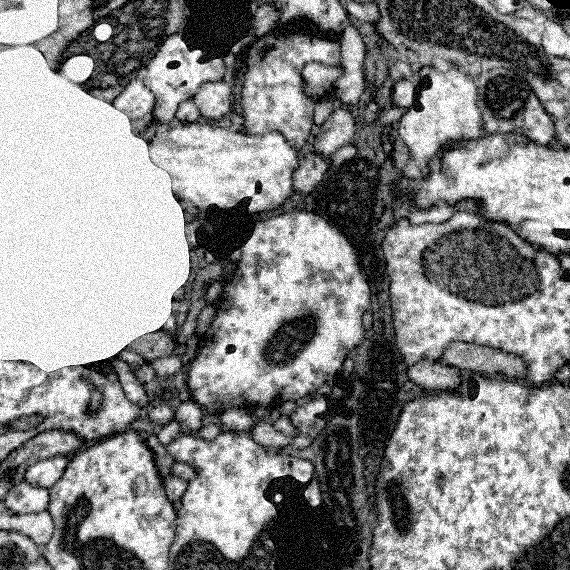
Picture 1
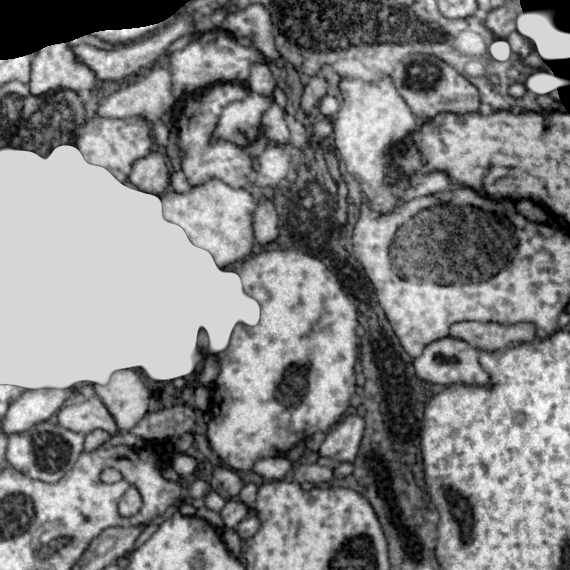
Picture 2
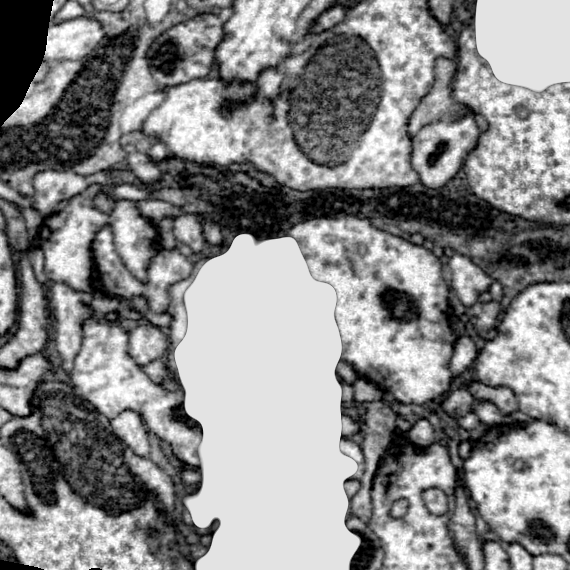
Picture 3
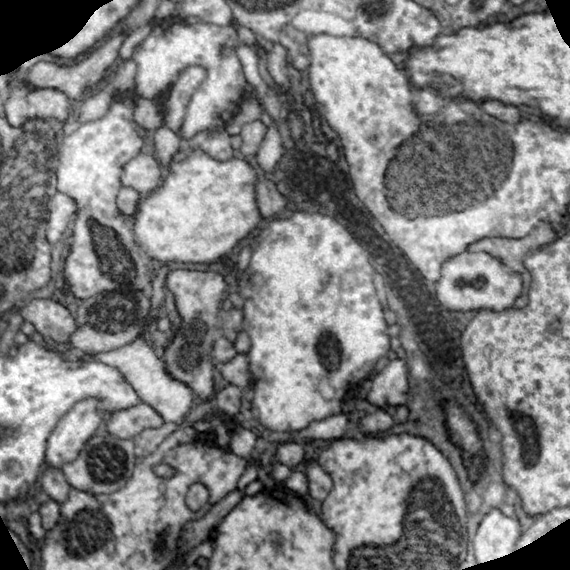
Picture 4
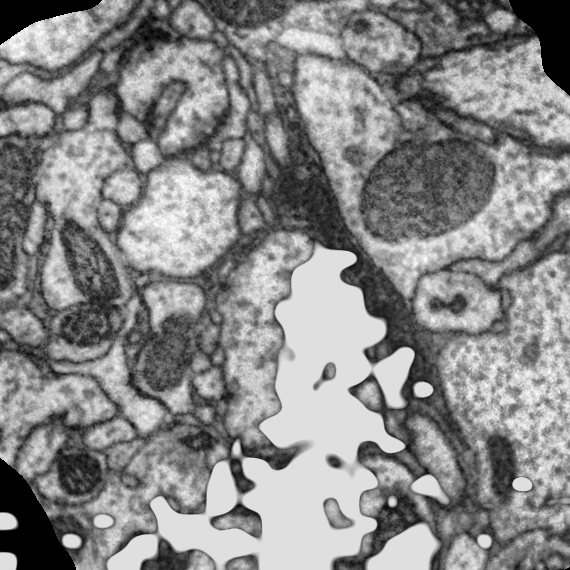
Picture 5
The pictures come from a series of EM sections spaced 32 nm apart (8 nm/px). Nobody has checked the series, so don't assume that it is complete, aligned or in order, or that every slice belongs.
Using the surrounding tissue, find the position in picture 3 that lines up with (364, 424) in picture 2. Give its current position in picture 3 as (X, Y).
(461, 255)

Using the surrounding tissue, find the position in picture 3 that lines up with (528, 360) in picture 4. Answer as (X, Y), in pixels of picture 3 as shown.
(534, 156)

